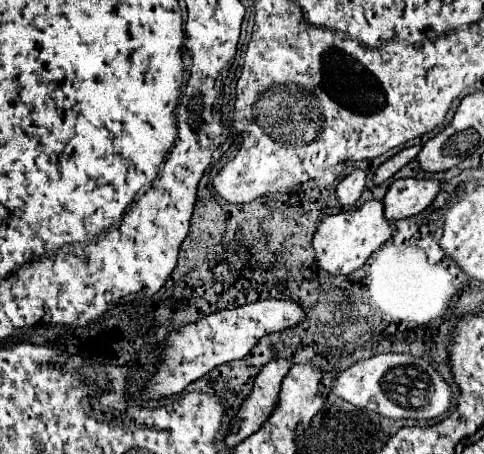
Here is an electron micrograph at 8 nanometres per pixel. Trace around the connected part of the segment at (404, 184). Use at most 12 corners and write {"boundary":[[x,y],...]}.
{"boundary":[[396,180],[384,196],[384,216],[420,214],[440,192],[438,180]]}

